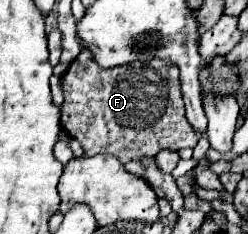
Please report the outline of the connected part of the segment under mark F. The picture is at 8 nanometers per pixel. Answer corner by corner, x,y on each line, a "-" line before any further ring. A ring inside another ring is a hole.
81,49
77,59
61,75
65,93
61,127
81,143
85,155
109,153
121,163
127,163
129,159
139,161
145,155
155,157
161,149
193,149
203,133
193,133
185,121
179,75
159,75
169,73
169,67
175,71
175,65
165,65
161,71
161,65
157,63
155,69
151,69
155,75
129,75
129,65
101,69
93,61
93,53

